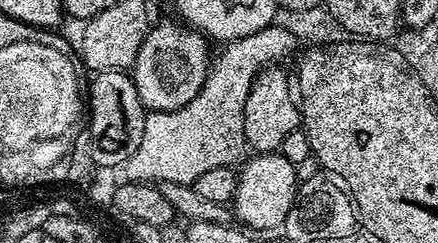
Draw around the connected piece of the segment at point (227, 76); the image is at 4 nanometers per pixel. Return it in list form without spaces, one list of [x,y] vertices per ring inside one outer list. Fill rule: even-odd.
[[[276,26],[258,29],[250,37],[231,40],[211,64],[204,87],[187,105],[173,111],[148,111],[144,117],[142,141],[123,164],[127,178],[153,185],[195,184],[206,169],[235,164],[244,143],[244,110],[256,76],[273,61],[298,47],[294,34]]]

